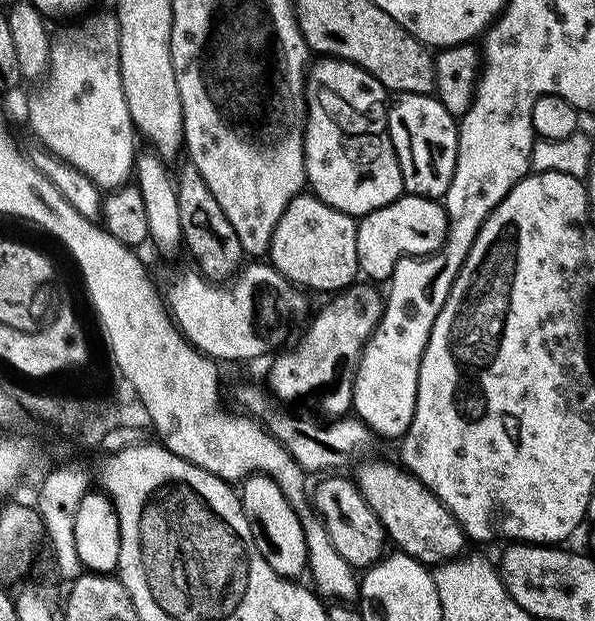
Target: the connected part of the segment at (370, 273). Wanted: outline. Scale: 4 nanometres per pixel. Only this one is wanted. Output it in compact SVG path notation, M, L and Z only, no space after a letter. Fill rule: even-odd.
M402 194L393 203L375 209L357 225L357 266L360 274L369 281L388 280L395 265L404 255L430 255L445 240L449 218L438 200L422 195Z

